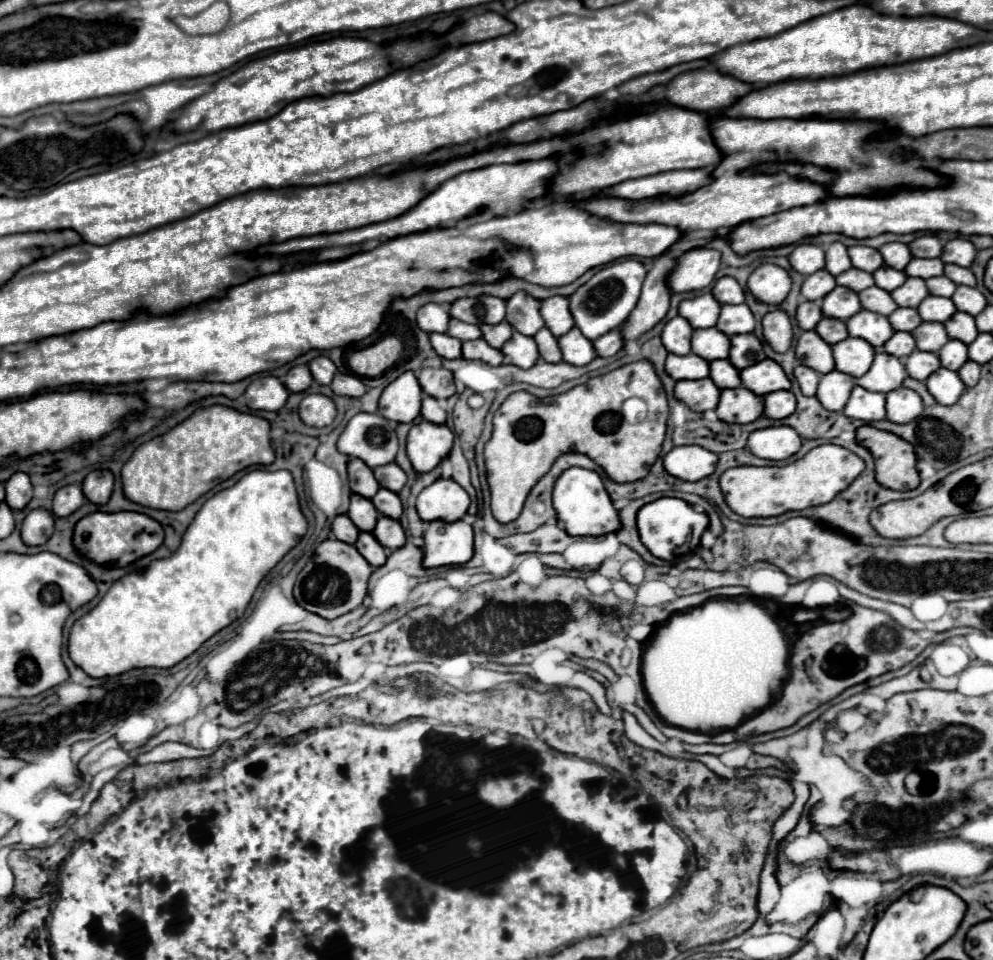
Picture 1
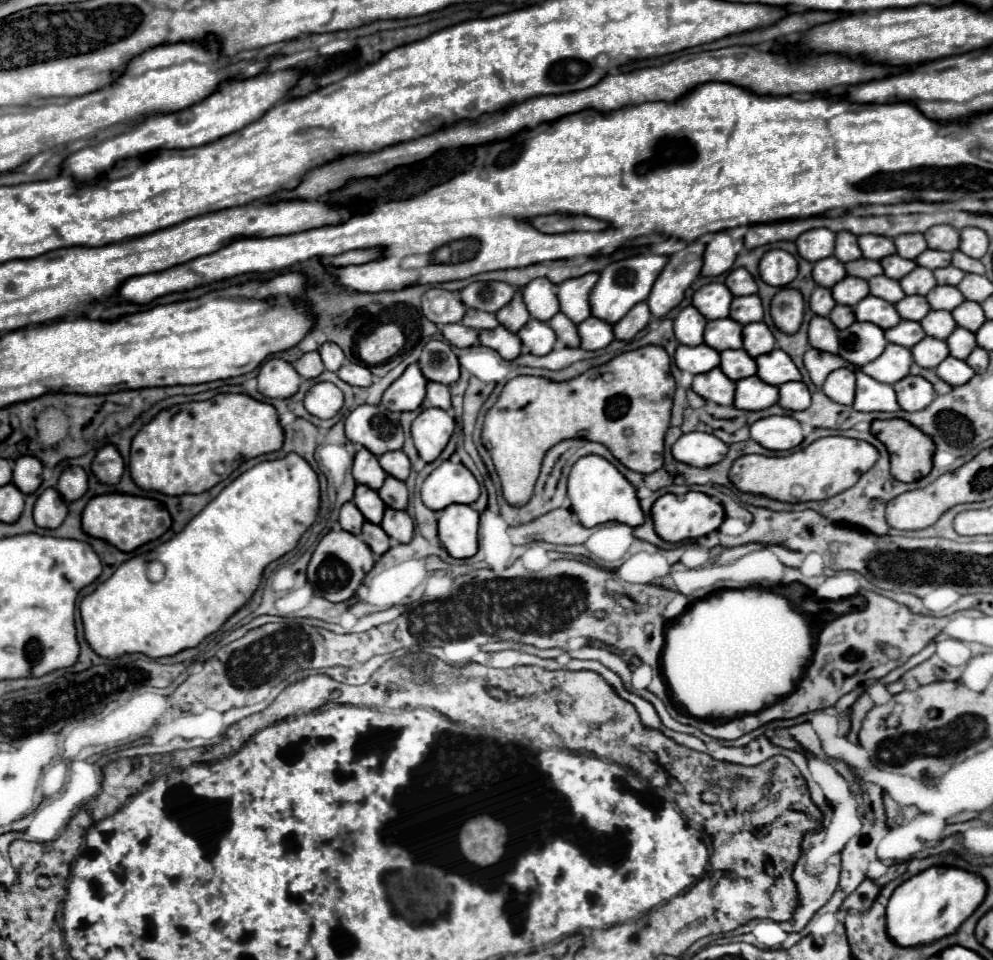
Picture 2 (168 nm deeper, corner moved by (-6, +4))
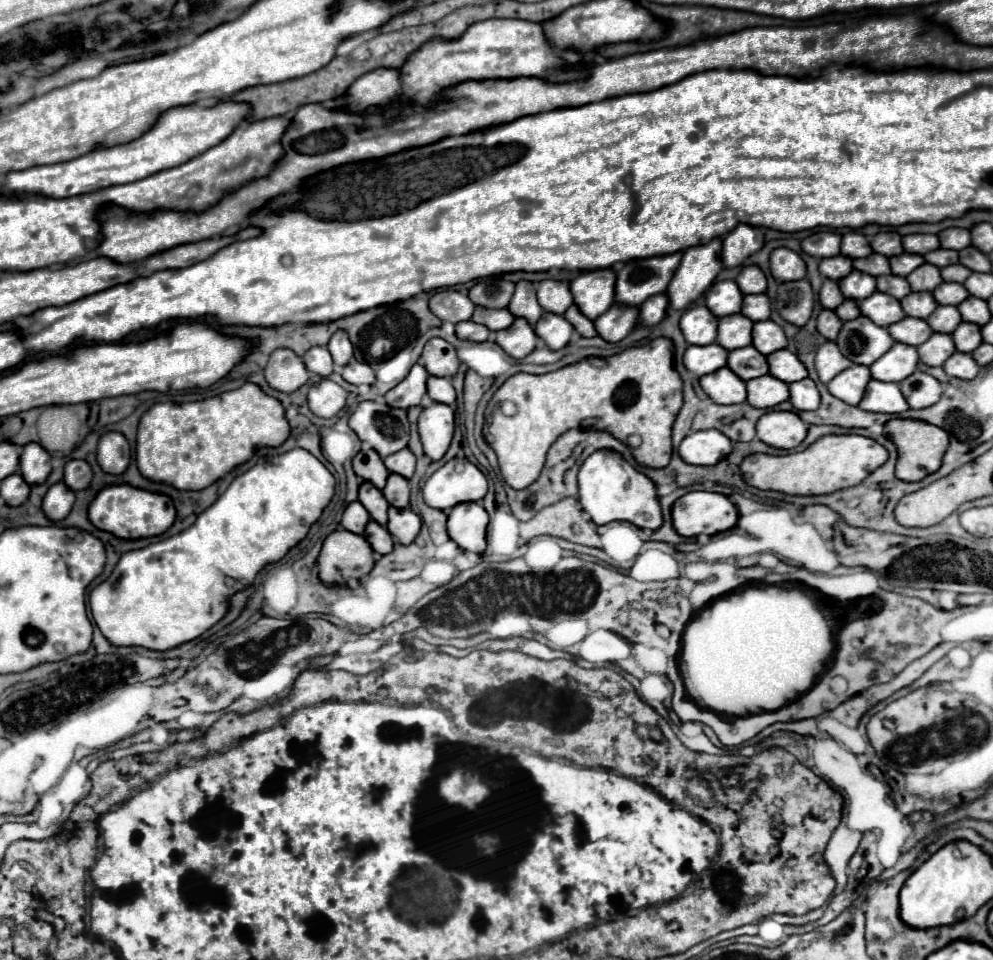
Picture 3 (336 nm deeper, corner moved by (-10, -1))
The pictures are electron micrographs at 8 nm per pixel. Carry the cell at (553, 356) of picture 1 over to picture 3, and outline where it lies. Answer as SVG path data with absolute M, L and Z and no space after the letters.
M575 304L565 312L565 318L575 326L575 330L577 330L581 336L587 336L587 338L597 336L595 326L593 326L593 320L589 320L587 316L583 316Z

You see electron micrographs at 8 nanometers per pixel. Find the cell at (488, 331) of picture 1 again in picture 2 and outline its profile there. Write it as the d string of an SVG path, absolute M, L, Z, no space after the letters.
M517 295L511 303L507 303L503 309L499 309L495 317L501 325L507 325L507 329L517 333L529 321L529 311L525 309L521 297Z

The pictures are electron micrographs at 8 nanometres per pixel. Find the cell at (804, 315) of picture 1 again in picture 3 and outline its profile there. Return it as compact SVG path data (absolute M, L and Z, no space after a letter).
M827 278L827 280L823 282L821 292L819 292L819 302L823 304L823 308L835 310L843 300L845 300L845 298L843 298L843 294L841 294L841 290L839 290L839 282Z

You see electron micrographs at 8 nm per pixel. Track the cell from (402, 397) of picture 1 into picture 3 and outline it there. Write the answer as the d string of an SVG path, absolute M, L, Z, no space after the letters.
M415 364L411 368L411 372L395 386L391 388L387 394L385 394L385 402L389 406L395 406L395 408L411 408L411 406L417 406L423 398L423 394L427 392L427 370L421 366L421 364Z

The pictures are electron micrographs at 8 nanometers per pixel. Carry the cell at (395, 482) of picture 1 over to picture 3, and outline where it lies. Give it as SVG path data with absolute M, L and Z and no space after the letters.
M409 448L399 450L399 454L389 454L387 458L383 458L383 462L389 472L401 474L403 478L411 478L415 472L415 456Z

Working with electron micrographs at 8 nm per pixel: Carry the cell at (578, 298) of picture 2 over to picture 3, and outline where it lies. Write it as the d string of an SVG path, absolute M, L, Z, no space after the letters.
M607 268L583 272L575 280L571 280L575 304L587 318L595 320L615 302L615 278L615 272Z

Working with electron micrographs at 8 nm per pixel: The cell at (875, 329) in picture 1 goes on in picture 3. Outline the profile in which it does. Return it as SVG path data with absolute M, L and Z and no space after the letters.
M875 292L869 298L859 300L859 308L861 308L863 316L871 318L877 326L883 326L883 328L905 318L899 300L891 298L891 294L883 294L883 292Z

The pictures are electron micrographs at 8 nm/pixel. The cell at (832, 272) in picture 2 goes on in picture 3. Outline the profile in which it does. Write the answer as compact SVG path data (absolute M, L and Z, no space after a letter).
M839 254L839 256L833 256L833 258L823 258L819 262L819 272L825 276L825 278L831 278L831 280L841 280L845 278L849 272L853 270L853 260Z

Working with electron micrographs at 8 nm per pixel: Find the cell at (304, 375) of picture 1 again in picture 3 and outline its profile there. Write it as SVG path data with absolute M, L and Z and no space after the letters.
M315 346L305 352L303 362L309 372L315 372L319 376L329 376L333 372L333 358L325 346Z

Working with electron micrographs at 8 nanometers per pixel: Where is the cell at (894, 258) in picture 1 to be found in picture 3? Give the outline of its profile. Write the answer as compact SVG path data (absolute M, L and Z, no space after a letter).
M907 234L903 236L903 248L905 252L923 256L939 248L939 236L937 234Z

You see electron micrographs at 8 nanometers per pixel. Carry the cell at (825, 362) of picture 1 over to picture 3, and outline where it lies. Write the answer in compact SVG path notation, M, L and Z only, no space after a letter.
M821 310L821 314L817 316L817 330L827 340L835 340L841 326L843 326L843 322L839 320L839 316L833 310Z

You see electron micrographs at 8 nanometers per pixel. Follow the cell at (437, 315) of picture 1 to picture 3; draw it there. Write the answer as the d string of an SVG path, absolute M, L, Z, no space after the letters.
M443 290L443 292L437 292L431 296L429 308L441 320L457 324L463 320L471 320L475 304L465 294L461 294L457 290Z

